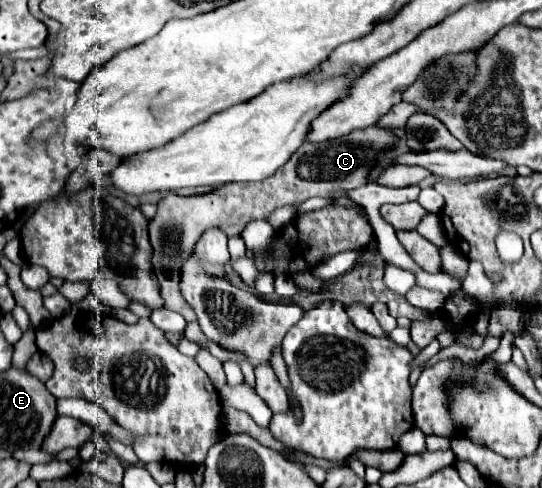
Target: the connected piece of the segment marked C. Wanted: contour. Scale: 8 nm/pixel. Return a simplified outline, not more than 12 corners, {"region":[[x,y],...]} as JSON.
{"region":[[392,130],[304,142],[266,180],[166,194],[148,224],[164,308],[196,320],[180,268],[208,228],[368,184]]}

